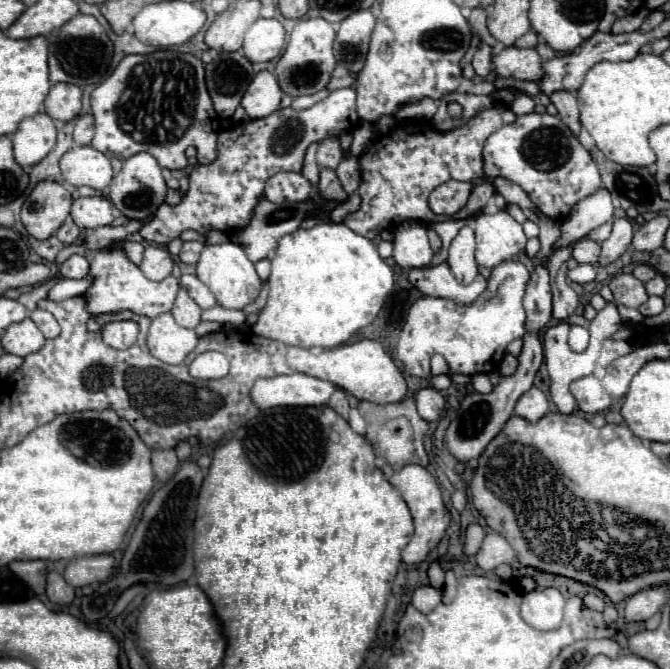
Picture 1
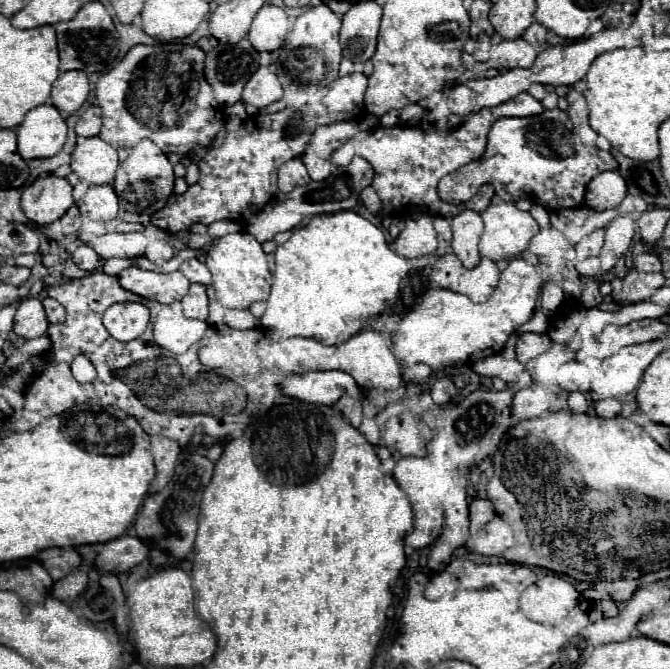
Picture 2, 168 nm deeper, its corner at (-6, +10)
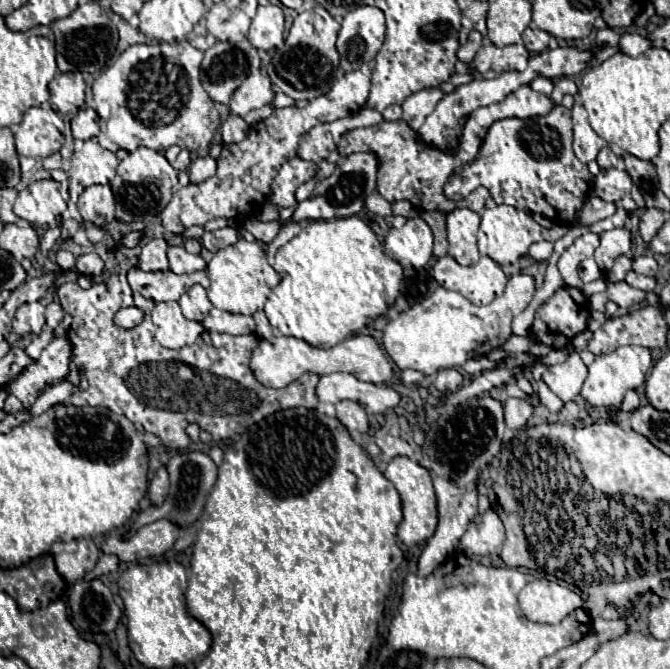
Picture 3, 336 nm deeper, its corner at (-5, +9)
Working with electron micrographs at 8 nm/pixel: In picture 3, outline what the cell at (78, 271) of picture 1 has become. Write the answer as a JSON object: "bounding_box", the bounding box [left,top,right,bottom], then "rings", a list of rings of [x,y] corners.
{"bounding_box":[75,253,103,277],"rings":[[[85,253],[85,255],[79,255],[75,267],[85,277],[99,277],[103,273],[103,259],[97,253]]]}

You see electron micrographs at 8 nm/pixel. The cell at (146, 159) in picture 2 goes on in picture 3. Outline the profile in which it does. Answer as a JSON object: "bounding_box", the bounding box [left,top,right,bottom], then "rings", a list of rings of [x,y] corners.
{"bounding_box":[111,147,177,223],"rings":[[[139,147],[119,163],[117,175],[111,181],[117,205],[115,219],[123,223],[149,223],[155,215],[159,215],[167,207],[167,203],[171,201],[171,189],[175,185],[177,185],[177,171],[169,165],[165,155],[147,147]]]}

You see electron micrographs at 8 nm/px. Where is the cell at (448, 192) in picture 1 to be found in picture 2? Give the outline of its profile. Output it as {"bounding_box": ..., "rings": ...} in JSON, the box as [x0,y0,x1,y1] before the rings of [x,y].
{"bounding_box":[438,108,616,208],"rings":[[[552,108],[532,116],[498,118],[490,130],[486,152],[478,160],[446,174],[438,182],[438,196],[450,204],[464,204],[476,196],[482,184],[490,182],[496,194],[508,202],[530,198],[546,208],[576,206],[582,202],[588,182],[604,170],[616,170],[614,158],[584,146],[568,114]]]}

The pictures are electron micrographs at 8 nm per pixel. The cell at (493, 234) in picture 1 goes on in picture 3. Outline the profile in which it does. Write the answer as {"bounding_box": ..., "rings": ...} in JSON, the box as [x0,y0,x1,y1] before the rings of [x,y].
{"bounding_box":[481,205,543,265],"rings":[[[497,205],[493,209],[487,209],[481,217],[481,231],[487,237],[487,247],[485,253],[497,261],[499,265],[511,265],[523,255],[527,255],[529,247],[537,241],[543,241],[541,235],[541,225],[533,221],[533,217],[521,209],[515,209],[511,205]]]}

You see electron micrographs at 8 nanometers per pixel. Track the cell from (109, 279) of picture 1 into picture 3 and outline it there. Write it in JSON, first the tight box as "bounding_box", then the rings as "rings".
{"bounding_box":[127,267,210,301],"rings":[[[133,267],[129,269],[127,279],[133,291],[141,293],[145,299],[151,301],[177,301],[191,285],[200,284],[205,289],[210,286],[210,279],[205,270],[177,275],[173,271],[145,273]]]}

